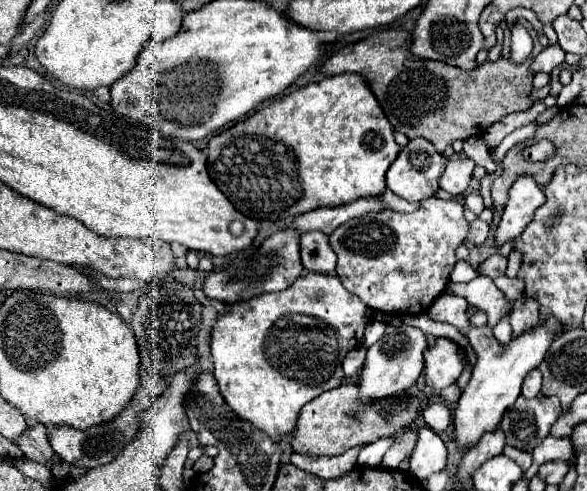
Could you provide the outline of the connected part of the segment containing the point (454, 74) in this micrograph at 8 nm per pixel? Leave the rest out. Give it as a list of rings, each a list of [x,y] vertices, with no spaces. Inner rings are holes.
[[[507,27],[504,30],[501,58],[495,62],[485,60],[473,72],[465,72],[439,60],[423,60],[411,54],[413,40],[403,28],[377,30],[367,38],[341,48],[321,66],[321,72],[329,76],[343,74],[347,70],[363,74],[393,128],[409,138],[421,136],[429,140],[441,154],[455,140],[481,136],[489,126],[503,120],[507,114],[529,108],[529,92],[533,88],[533,72],[529,66],[543,46],[535,40],[529,60],[521,66],[513,66],[507,60],[511,44],[510,29]]]

